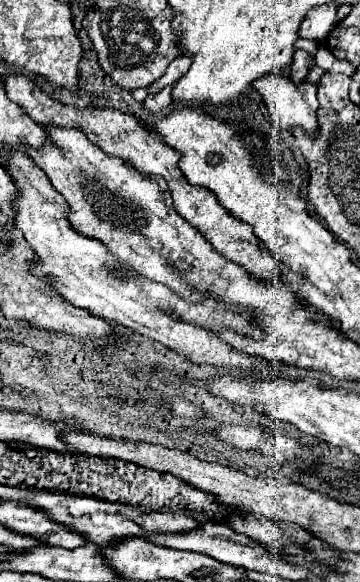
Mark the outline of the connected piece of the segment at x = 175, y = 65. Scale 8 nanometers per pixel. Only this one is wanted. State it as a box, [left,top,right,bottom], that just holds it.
[151,56,191,94]

